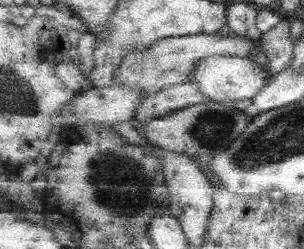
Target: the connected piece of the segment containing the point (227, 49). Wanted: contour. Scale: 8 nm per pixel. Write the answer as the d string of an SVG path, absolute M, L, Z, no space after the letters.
M230 31L226 36L222 34L205 34L164 38L156 42L156 45L138 53L130 53L124 57L124 64L120 65L116 73L116 83L134 86L138 90L146 90L151 94L160 92L172 85L181 85L191 82L195 76L200 61L210 57L234 56L234 57L262 57L260 40L250 40L246 36L238 36Z

